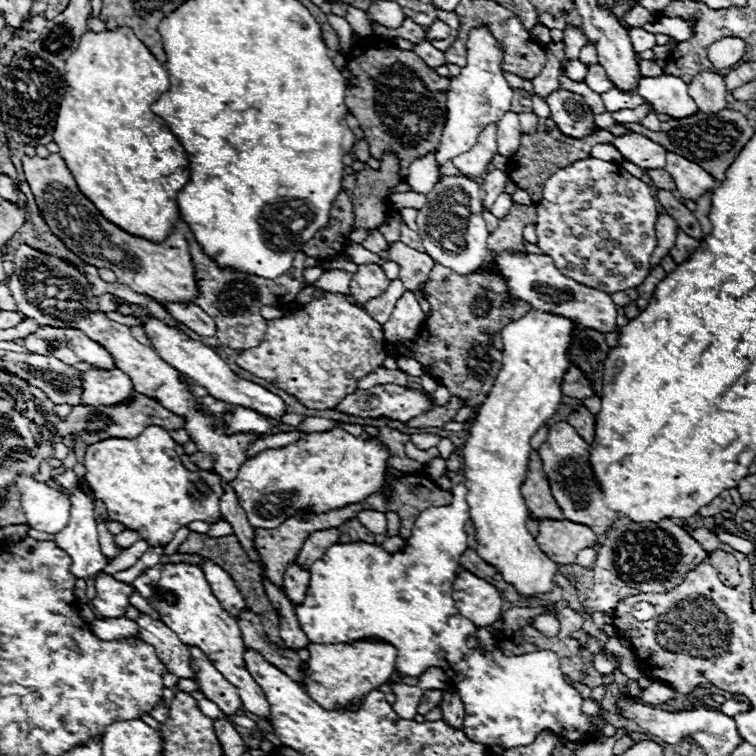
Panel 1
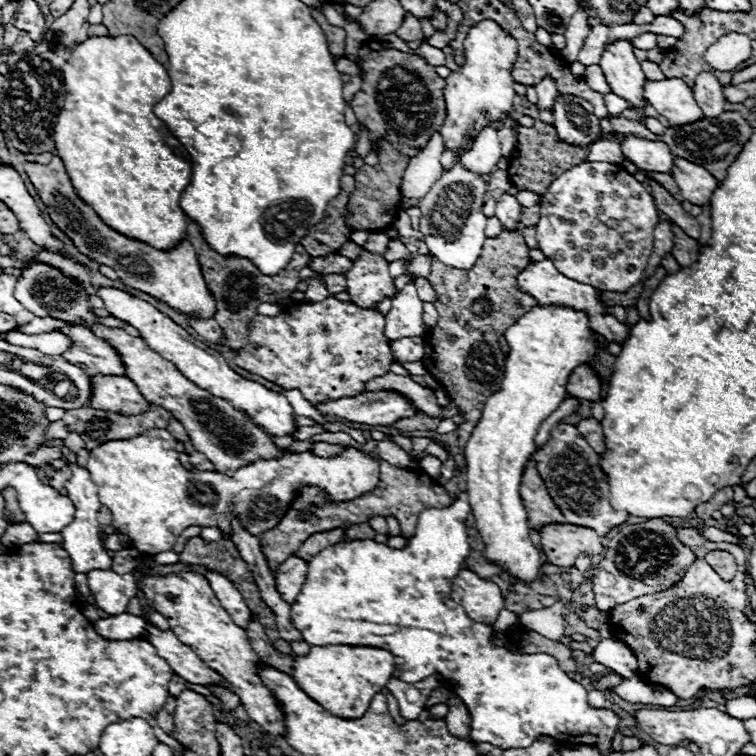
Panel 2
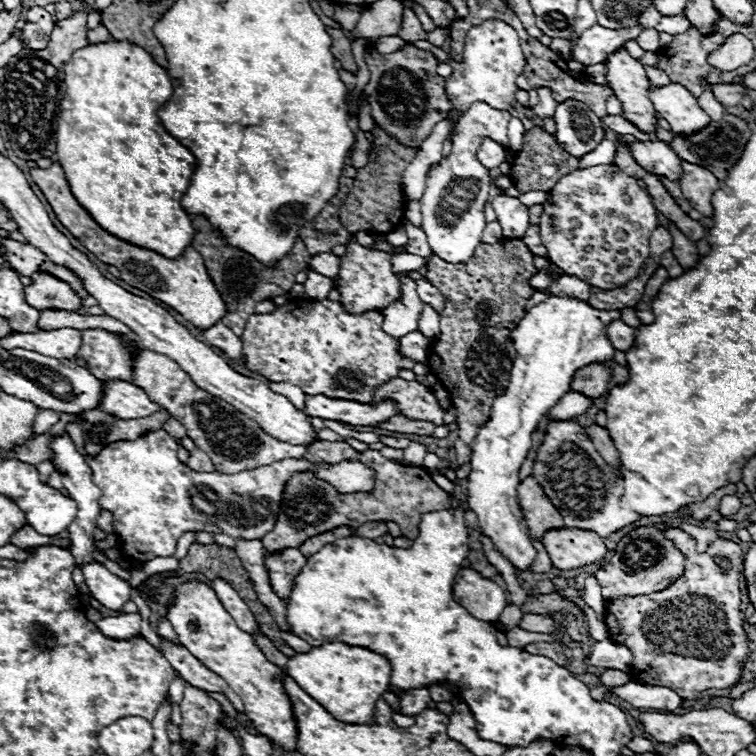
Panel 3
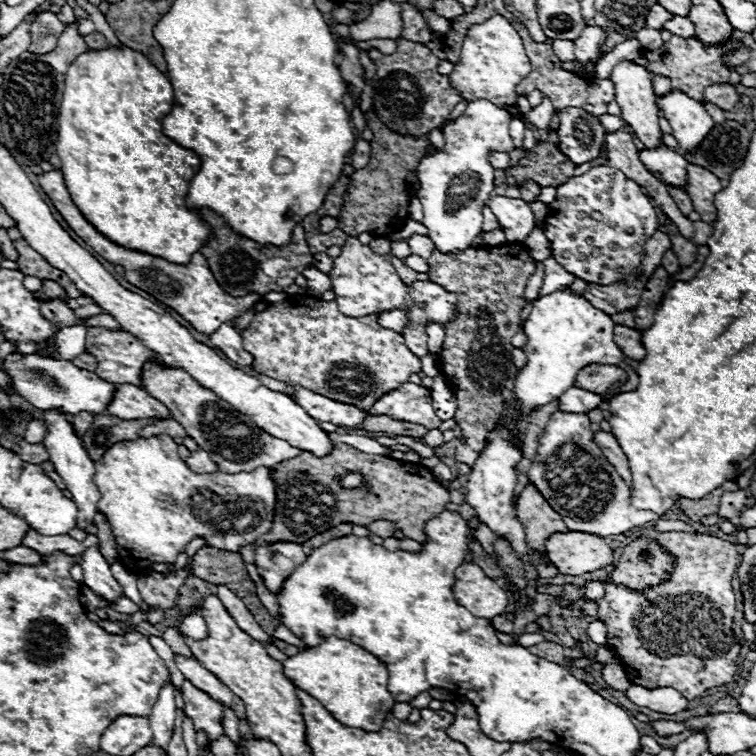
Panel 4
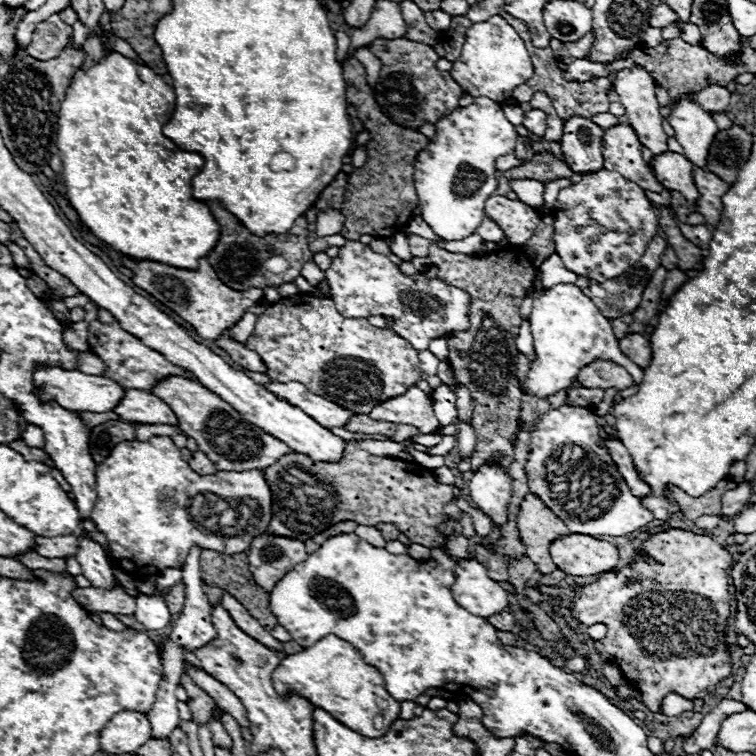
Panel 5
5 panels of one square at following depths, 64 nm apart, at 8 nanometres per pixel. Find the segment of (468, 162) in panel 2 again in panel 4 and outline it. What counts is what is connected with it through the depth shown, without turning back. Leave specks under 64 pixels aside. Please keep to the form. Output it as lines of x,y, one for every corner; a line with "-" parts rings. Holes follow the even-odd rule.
490,152
490,166
504,170
510,166
510,156
506,152

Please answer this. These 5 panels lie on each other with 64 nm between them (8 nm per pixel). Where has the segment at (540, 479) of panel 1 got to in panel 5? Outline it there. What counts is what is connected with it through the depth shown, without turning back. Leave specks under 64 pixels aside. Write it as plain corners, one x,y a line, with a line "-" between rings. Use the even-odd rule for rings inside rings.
528,492
518,510
518,530
522,544
526,546
526,556
536,564
536,568
546,574
556,568
550,558
548,546
556,536
570,534
566,524
542,504
542,500

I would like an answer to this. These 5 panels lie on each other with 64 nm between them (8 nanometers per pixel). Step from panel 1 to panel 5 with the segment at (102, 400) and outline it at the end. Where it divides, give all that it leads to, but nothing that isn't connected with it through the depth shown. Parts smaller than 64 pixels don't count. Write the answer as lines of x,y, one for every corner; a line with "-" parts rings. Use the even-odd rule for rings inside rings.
124,388
122,400
112,410
126,422
138,424
178,424
170,406
150,392

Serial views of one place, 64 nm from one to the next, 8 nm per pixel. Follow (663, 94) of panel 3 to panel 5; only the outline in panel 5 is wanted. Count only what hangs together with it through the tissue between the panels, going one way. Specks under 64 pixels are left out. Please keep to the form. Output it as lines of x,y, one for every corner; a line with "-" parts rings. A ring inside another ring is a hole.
672,100
666,120
674,128
674,138
684,148
684,154
692,160
694,166
704,168
708,148
718,132
712,116
692,100

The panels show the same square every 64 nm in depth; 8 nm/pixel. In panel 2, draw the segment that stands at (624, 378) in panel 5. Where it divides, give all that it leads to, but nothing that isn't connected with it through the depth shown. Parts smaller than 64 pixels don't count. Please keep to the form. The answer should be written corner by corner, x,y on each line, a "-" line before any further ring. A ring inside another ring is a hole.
578,366
566,384
568,396
580,400
598,400
600,398
600,378
590,372
588,366

